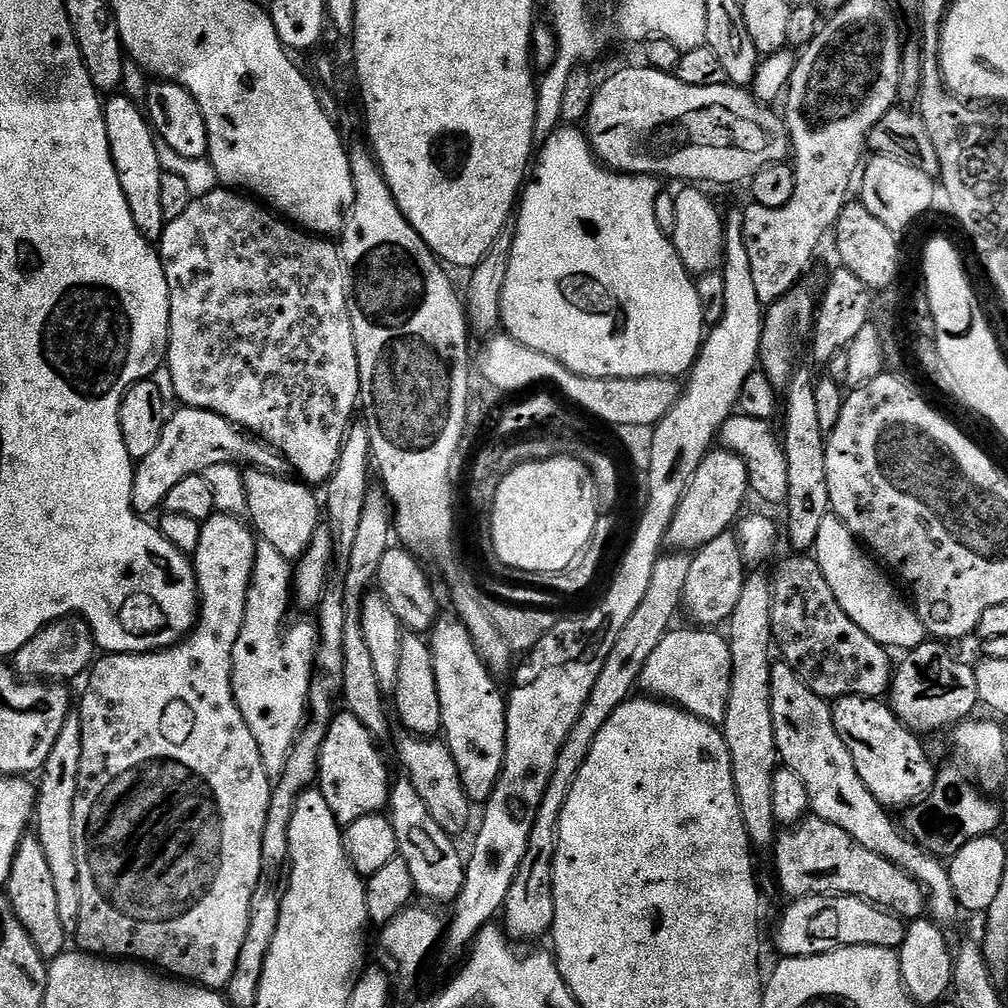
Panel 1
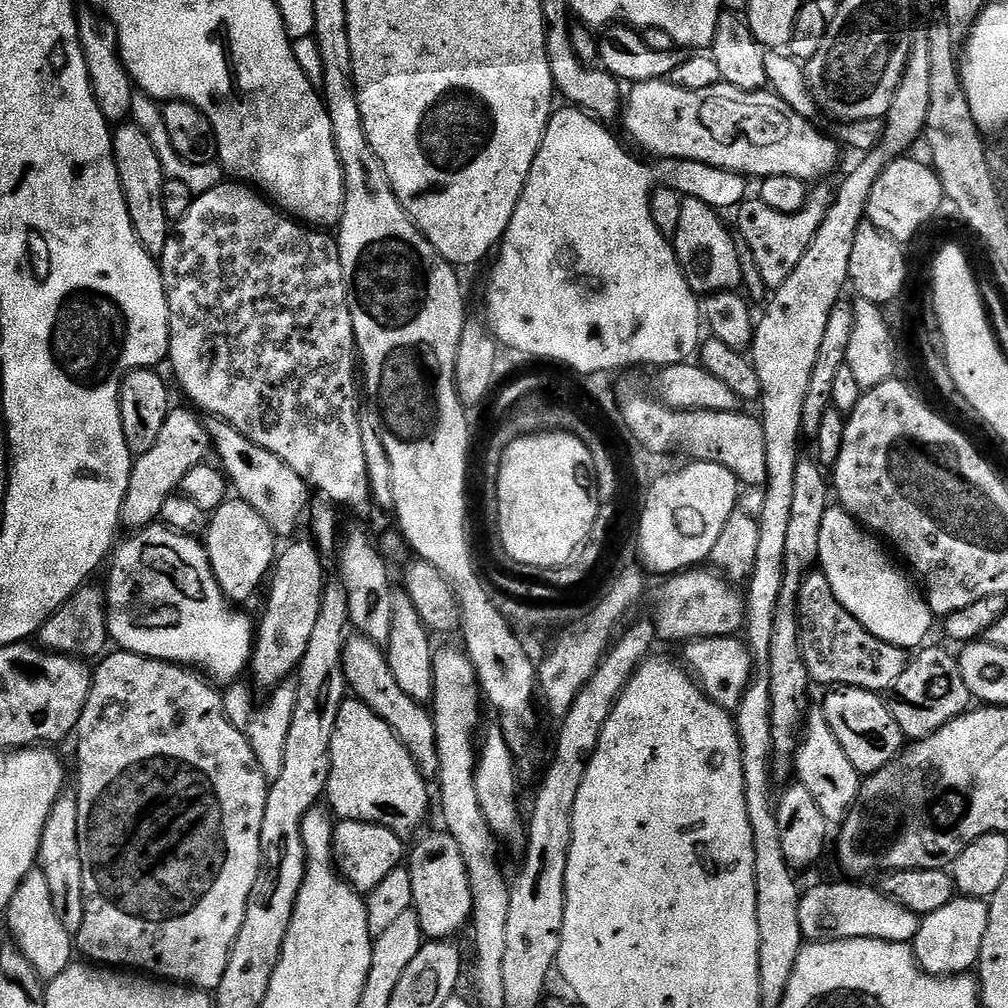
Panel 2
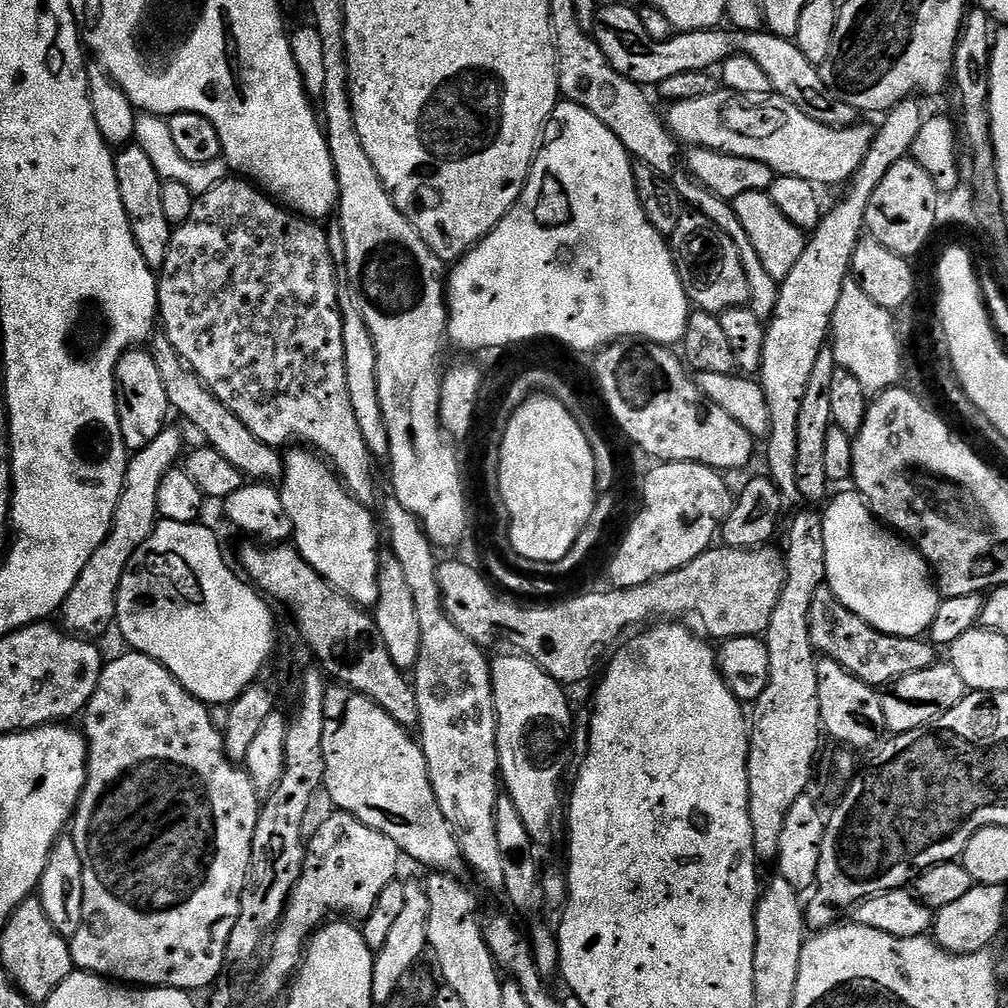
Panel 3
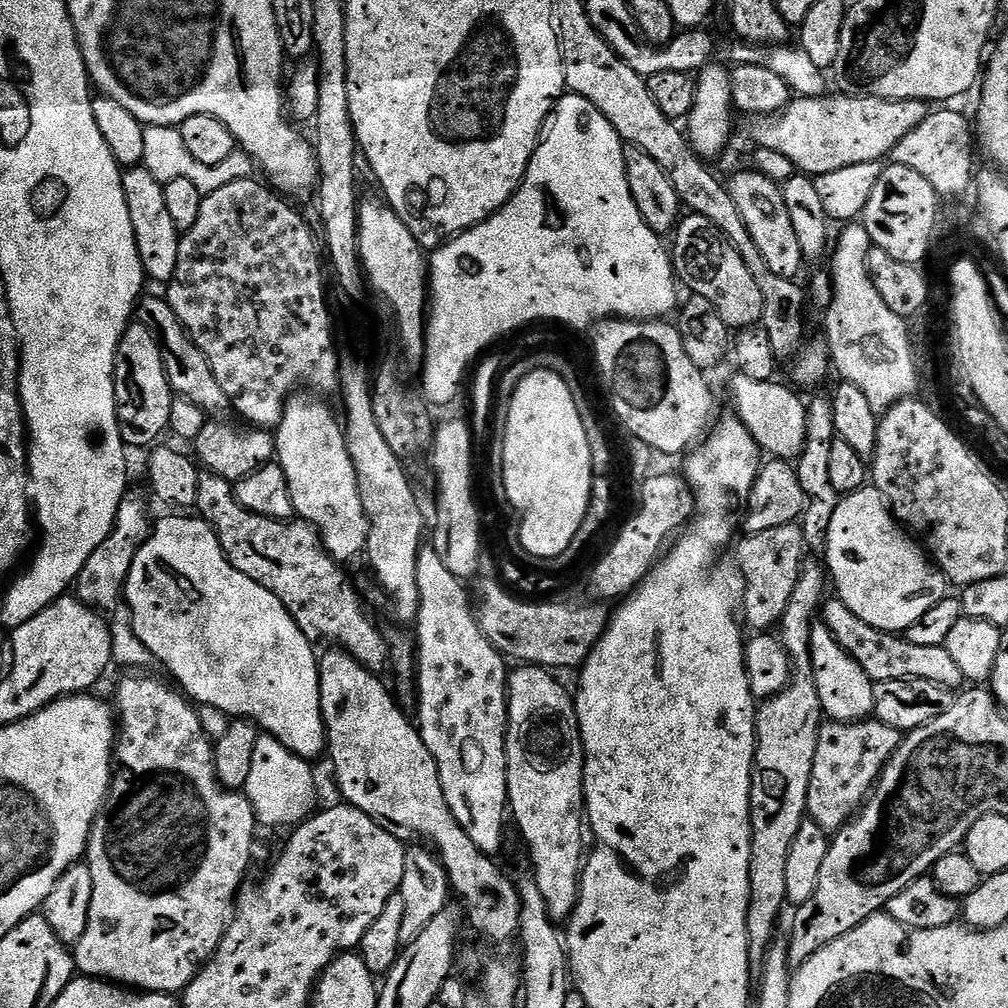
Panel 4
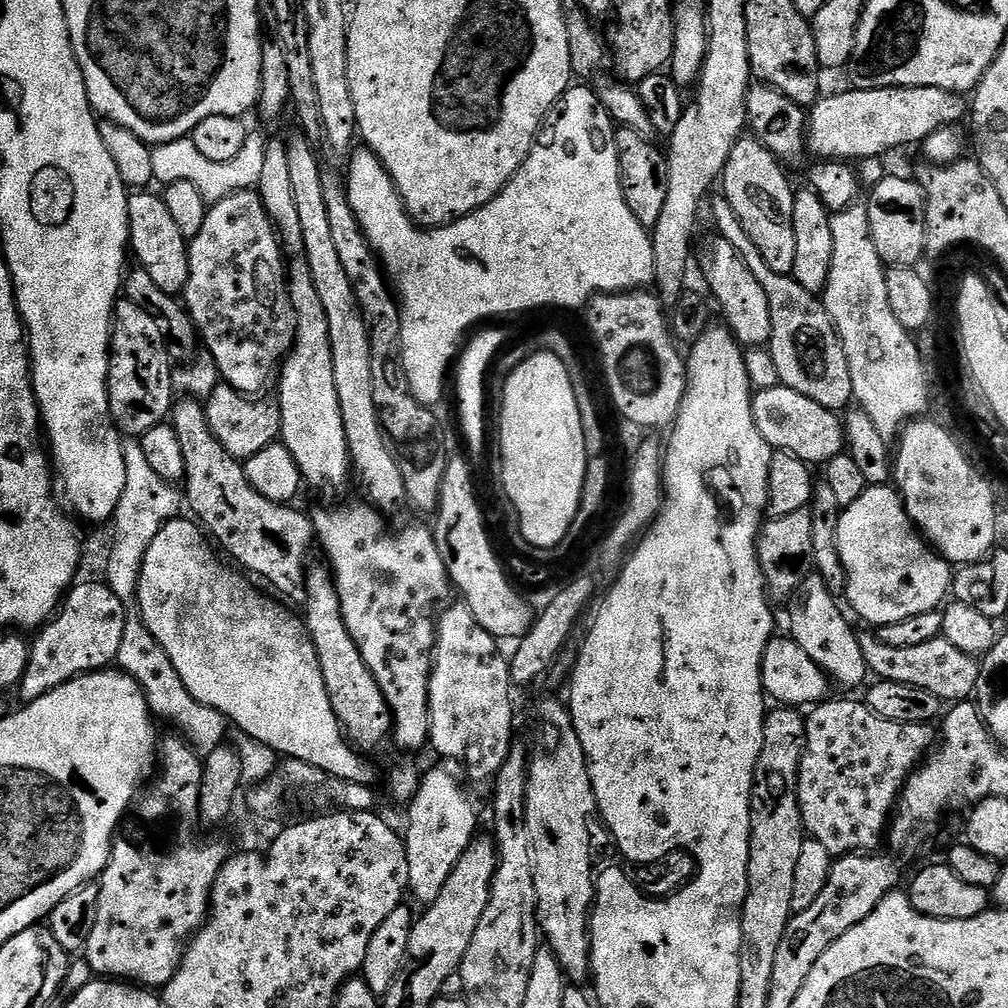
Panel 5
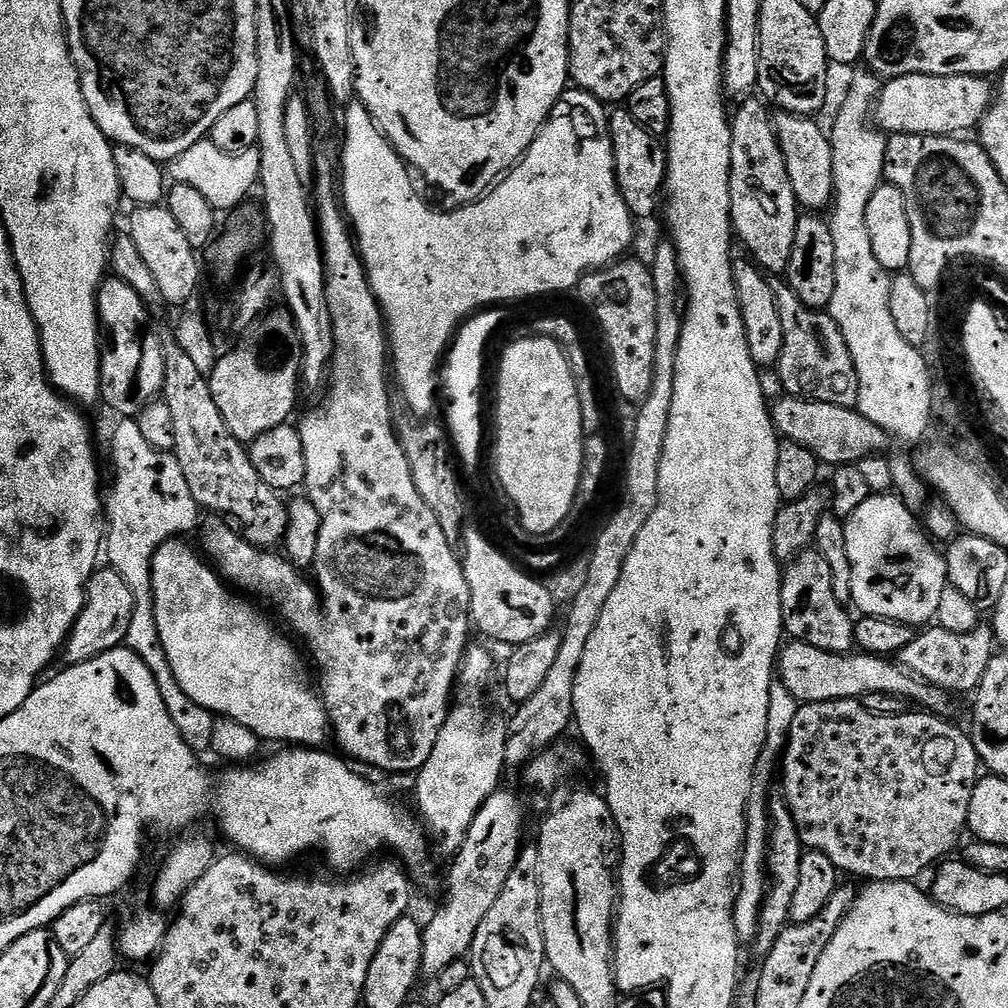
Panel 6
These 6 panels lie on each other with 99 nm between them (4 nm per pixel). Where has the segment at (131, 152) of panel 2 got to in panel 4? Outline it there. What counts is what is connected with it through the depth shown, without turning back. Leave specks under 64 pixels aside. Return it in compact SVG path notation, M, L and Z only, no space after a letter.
M142 166L127 169L123 177L126 206L130 210L130 222L134 226L134 238L145 277L149 281L167 282L172 279L174 270L178 266L178 246L182 233L176 229L174 221L170 219L164 185L158 182L158 178L154 178L154 174L150 174L150 170Z

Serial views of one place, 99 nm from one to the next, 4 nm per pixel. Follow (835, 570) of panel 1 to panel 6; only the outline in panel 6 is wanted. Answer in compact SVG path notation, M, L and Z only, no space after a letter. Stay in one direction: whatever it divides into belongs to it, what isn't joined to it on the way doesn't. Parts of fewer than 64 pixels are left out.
M873 494L866 502L862 502L862 506L858 506L858 510L853 514L853 516L847 517L844 529L846 530L846 554L850 554L850 566L854 570L852 604L855 605L855 607L860 607L861 609L859 611L866 616L884 616L888 620L896 620L900 624L910 624L913 626L927 625L936 615L936 611L938 610L938 601L942 599L942 590L949 587L948 561L942 555L941 549L940 552L936 549L939 547L933 543L927 531L922 527L917 513L911 512L911 510L901 502L900 497L895 494Z

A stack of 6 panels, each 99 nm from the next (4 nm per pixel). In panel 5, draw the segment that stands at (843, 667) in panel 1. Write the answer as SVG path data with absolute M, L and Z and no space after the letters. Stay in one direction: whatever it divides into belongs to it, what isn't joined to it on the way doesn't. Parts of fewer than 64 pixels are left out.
M875 631L859 633L862 658L877 681L900 683L929 692L941 702L964 702L975 693L980 677L980 660L958 650L946 639L922 642L922 646L895 648L880 641Z

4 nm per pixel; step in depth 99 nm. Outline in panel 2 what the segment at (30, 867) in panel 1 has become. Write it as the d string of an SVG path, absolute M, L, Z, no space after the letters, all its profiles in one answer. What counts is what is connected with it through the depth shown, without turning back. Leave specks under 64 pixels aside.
M33 870L26 874L26 878L22 878L18 890L14 890L14 898L10 898L6 915L6 927L12 940L41 981L51 982L70 967L74 960L74 936L64 929L62 921L58 919L58 913L54 910L54 898L50 898L46 874Z

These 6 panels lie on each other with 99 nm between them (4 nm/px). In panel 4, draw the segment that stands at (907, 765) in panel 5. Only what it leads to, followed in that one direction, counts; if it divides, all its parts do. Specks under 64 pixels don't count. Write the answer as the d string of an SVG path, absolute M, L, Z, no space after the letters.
M869 718L866 720L855 720L853 724L850 722L842 722L841 720L833 720L831 722L821 723L820 733L818 734L818 750L814 750L814 770L812 771L812 777L810 778L810 790L808 791L808 810L807 815L818 826L822 826L822 830L829 834L835 834L860 811L861 804L868 799L868 793L872 791L876 786L876 780L880 776L880 771L883 770L888 759L894 754L894 750L898 750L900 741L902 739L902 732L896 729L894 726L883 724L877 718Z

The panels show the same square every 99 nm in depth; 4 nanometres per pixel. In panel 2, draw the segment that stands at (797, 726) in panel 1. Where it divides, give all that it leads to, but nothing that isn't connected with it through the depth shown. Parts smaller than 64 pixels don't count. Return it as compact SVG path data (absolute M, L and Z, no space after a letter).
M823 711L807 713L802 735L796 745L794 776L802 786L806 786L806 790L810 790L814 802L818 802L829 822L843 821L860 796L861 773L856 771L850 758L846 758L846 750L842 750L838 738L834 738L834 730L830 730L830 722L826 722Z

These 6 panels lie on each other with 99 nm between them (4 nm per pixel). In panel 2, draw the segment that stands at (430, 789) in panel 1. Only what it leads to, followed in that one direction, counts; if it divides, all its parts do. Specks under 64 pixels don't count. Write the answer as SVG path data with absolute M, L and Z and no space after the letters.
M349 635L344 645L344 676L348 679L351 695L370 706L370 710L374 710L374 714L378 714L378 718L398 734L398 742L410 750L410 758L414 758L421 774L426 778L435 777L439 773L438 734L434 730L432 713L398 686L388 665L387 651L370 638Z

